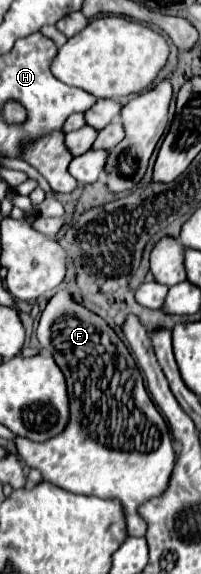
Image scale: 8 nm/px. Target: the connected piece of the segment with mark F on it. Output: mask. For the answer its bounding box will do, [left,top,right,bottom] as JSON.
[16,291,176,537]

